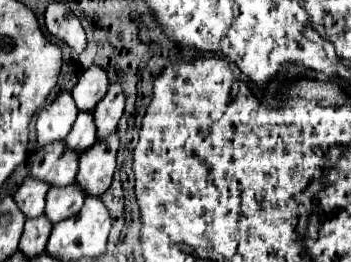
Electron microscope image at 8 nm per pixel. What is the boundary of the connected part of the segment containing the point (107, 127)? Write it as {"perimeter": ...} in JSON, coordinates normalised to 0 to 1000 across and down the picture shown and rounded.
{"perimeter":[[[316,321],[299,374],[271,405],[271,481],[282,534],[333,496],[333,466],[356,420],[356,359],[339,321]]]}

